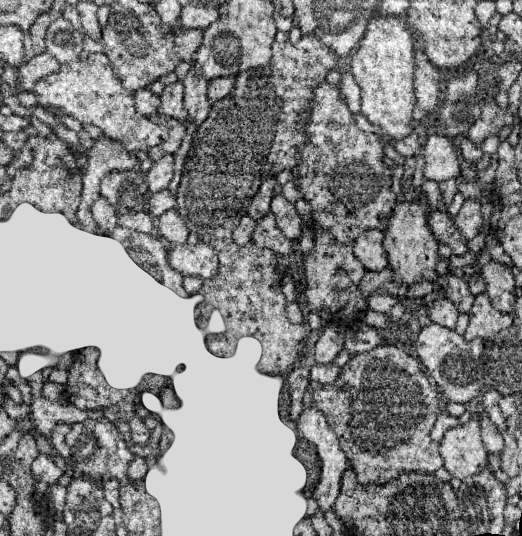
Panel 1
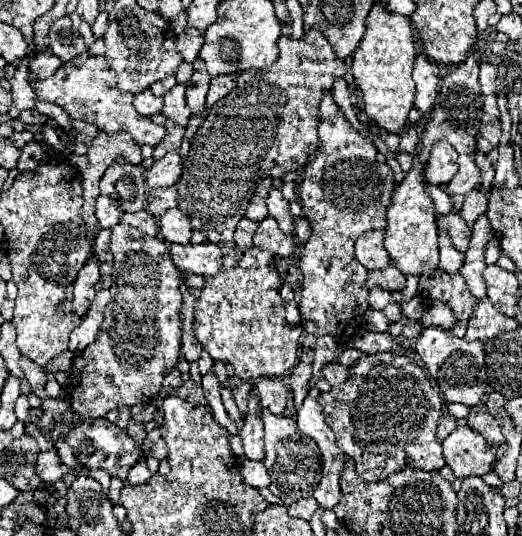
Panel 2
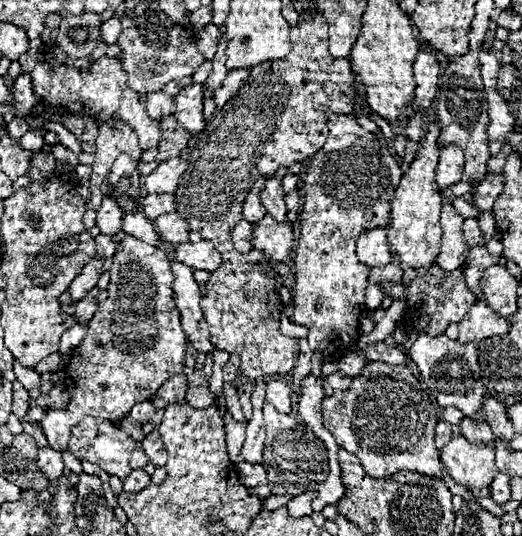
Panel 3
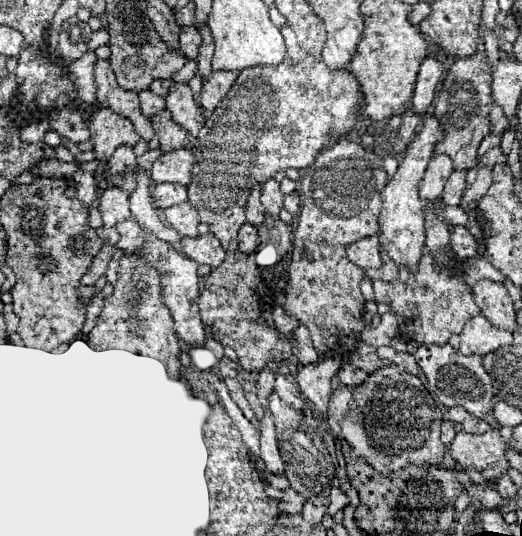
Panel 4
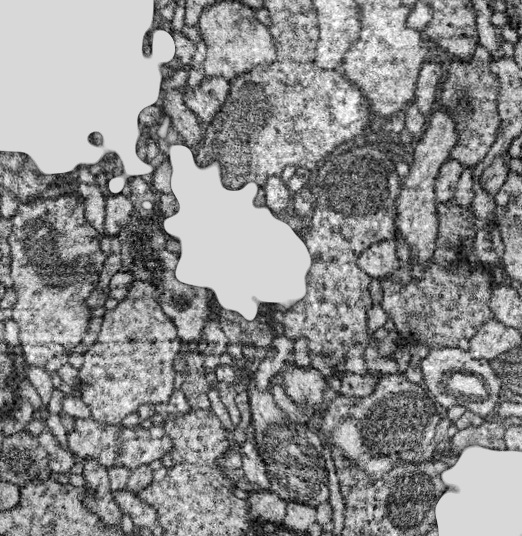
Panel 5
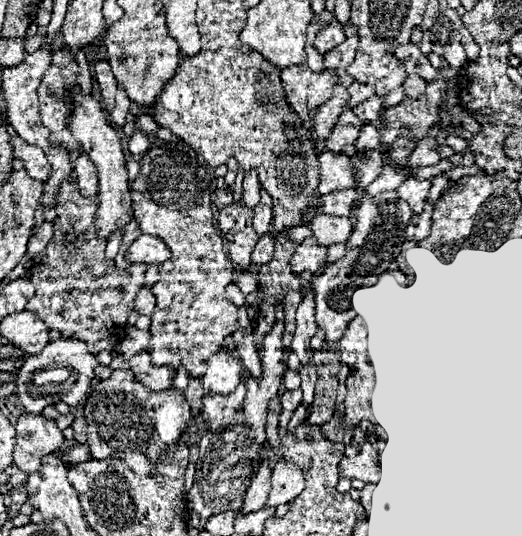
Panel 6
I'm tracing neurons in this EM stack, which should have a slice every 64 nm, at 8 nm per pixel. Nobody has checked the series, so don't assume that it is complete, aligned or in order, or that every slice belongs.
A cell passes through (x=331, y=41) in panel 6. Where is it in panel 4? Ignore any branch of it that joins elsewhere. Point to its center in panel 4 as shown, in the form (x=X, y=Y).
(x=190, y=40)

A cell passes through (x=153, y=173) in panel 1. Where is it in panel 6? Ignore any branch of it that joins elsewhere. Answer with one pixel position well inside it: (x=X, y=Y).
(x=335, y=172)

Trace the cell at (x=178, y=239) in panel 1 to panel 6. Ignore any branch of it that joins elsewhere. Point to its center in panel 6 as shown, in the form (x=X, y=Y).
(x=328, y=230)

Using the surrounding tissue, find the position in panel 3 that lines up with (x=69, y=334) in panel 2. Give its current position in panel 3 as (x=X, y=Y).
(x=58, y=335)

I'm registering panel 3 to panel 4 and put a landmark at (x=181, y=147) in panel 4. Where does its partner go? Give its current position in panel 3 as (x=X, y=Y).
(x=179, y=153)

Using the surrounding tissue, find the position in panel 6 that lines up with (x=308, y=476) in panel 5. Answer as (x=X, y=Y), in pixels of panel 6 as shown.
(x=210, y=483)

